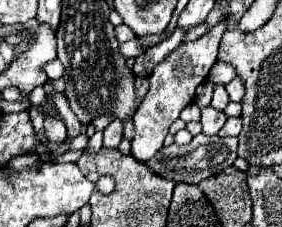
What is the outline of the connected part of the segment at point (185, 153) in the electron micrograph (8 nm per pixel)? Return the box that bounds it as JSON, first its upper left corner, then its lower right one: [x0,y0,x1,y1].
[147,135,237,183]

